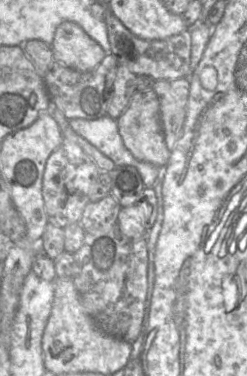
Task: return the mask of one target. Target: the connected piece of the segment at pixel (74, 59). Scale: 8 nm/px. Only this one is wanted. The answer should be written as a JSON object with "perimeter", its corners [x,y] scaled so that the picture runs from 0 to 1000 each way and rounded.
{"perimeter":[[[291,56],[231,72],[206,130],[223,162],[332,191],[381,186],[429,146],[409,120]]]}

